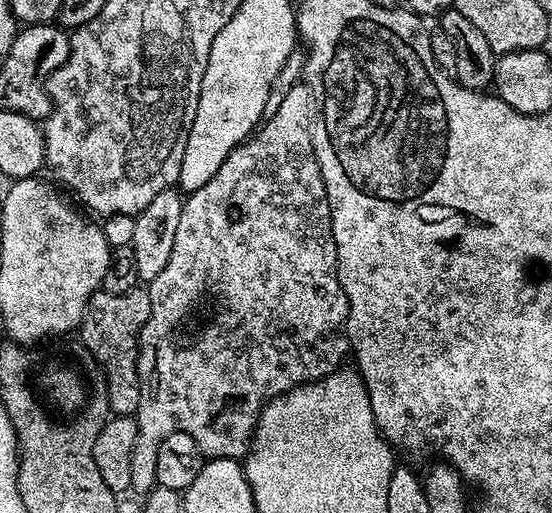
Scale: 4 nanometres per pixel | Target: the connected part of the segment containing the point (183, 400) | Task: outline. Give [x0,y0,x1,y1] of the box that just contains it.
[130,82,350,494]

